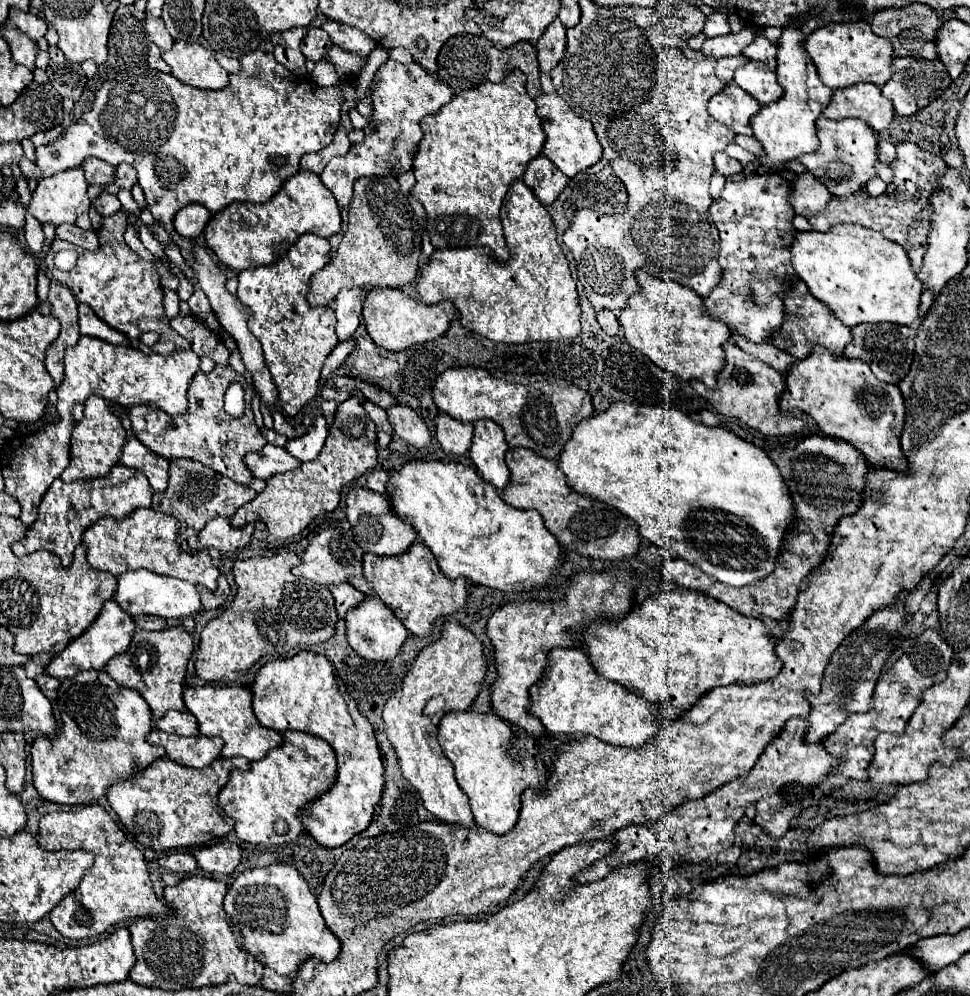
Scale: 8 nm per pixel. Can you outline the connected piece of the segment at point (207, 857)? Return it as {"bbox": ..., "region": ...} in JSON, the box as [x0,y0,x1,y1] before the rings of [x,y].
{"bbox":[193,842,241,874],"region":[[[217,842],[193,852],[197,866],[211,874],[231,874],[241,862],[241,848],[235,842]]]}

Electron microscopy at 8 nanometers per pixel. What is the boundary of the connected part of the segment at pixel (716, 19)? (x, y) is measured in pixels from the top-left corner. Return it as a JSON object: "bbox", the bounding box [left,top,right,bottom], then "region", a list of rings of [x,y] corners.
{"bbox":[703,12,731,38],"region":[[[713,12],[707,16],[707,22],[705,22],[705,28],[703,28],[703,34],[707,38],[715,38],[715,36],[723,36],[731,32],[729,28],[729,22],[727,22],[727,16],[721,14],[721,12]]]}

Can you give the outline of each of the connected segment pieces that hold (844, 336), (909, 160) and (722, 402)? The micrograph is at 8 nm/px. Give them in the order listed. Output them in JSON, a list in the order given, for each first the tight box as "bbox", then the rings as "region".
[{"bbox":[771,278,851,360],"region":[[[787,278],[787,286],[789,286],[789,290],[783,298],[785,318],[783,318],[781,328],[771,332],[771,344],[775,348],[791,354],[795,360],[803,360],[805,356],[809,356],[813,352],[813,346],[817,346],[817,344],[825,346],[835,356],[843,356],[843,348],[851,342],[851,330],[845,324],[839,324],[839,320],[835,320],[831,316],[831,312],[827,312],[827,308],[811,296],[811,292],[807,290],[807,286],[801,280]]]},{"bbox":[809,142,947,272],"region":[[[901,142],[897,144],[897,156],[893,160],[893,186],[895,186],[893,194],[885,192],[881,196],[871,196],[865,190],[860,190],[848,198],[833,196],[831,202],[825,206],[825,210],[813,214],[809,222],[815,230],[827,230],[833,224],[841,222],[841,224],[861,224],[865,228],[881,232],[887,240],[905,248],[915,272],[919,272],[927,250],[927,230],[931,222],[931,204],[927,204],[927,196],[935,188],[935,184],[929,182],[929,176],[935,174],[937,178],[941,178],[943,172],[947,172],[947,164],[941,156],[931,154],[913,142]]]},{"bbox":[701,340,807,436],"region":[[[731,340],[723,344],[725,350],[725,366],[717,376],[717,386],[713,390],[703,388],[701,396],[725,418],[737,418],[753,430],[759,430],[765,436],[789,436],[797,434],[807,424],[807,414],[801,410],[787,410],[783,412],[777,404],[785,380],[781,372],[775,372],[771,366],[763,364],[751,354],[745,354],[737,348]]]}]

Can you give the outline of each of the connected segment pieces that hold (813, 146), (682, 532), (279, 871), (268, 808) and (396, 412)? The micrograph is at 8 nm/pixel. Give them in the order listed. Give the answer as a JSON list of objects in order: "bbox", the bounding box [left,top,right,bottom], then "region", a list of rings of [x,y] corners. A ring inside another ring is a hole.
[{"bbox":[751,24,833,168],"region":[[[787,24],[783,28],[781,38],[777,40],[777,80],[783,86],[783,96],[773,102],[763,106],[751,120],[755,138],[761,142],[767,158],[769,168],[783,168],[785,162],[797,160],[801,154],[815,152],[819,146],[817,132],[815,132],[815,120],[827,108],[833,90],[827,88],[817,74],[817,68],[811,60],[811,56],[803,48],[803,34],[799,26]]]},{"bbox":[557,402,793,586],"region":[[[627,402],[611,404],[605,412],[593,414],[591,418],[583,420],[575,426],[571,438],[563,446],[563,452],[559,456],[557,466],[563,470],[563,474],[567,476],[567,484],[571,488],[575,488],[577,494],[599,500],[599,502],[605,502],[605,504],[617,508],[619,512],[623,512],[625,516],[629,516],[637,524],[639,534],[643,538],[647,538],[649,542],[653,542],[661,548],[671,548],[679,558],[687,560],[689,564],[695,564],[705,574],[709,574],[709,576],[713,576],[719,582],[729,584],[729,586],[747,586],[755,580],[761,580],[761,578],[769,576],[773,572],[775,560],[777,560],[779,550],[783,546],[783,538],[787,534],[787,528],[791,526],[791,516],[793,516],[791,496],[787,492],[787,486],[783,484],[783,478],[779,476],[779,468],[767,456],[767,452],[753,446],[753,444],[749,444],[749,442],[745,442],[745,440],[741,440],[731,430],[709,428],[701,422],[695,422],[693,418],[689,418],[687,414],[683,414],[681,410],[677,410],[669,404],[665,404],[665,406],[645,406],[645,404],[635,404],[635,402],[631,402],[631,404],[627,404]]]},{"bbox":[223,864,341,976],"region":[[[271,864],[241,872],[227,888],[223,910],[239,928],[243,948],[281,976],[293,976],[303,958],[333,962],[339,954],[341,944],[325,926],[315,894],[293,866]]]},{"bbox":[219,732,335,846],"region":[[[283,732],[281,746],[269,750],[263,760],[251,762],[249,770],[229,772],[229,782],[219,792],[219,806],[235,820],[235,834],[239,840],[263,846],[285,844],[303,832],[301,808],[331,788],[335,768],[335,752],[325,740],[303,732]],[[277,818],[289,822],[289,832],[283,836],[277,836],[273,830]]]},{"bbox":[387,406,431,448],"region":[[[391,406],[387,410],[387,420],[395,434],[415,448],[425,448],[431,442],[431,434],[419,414],[409,406]]]}]

